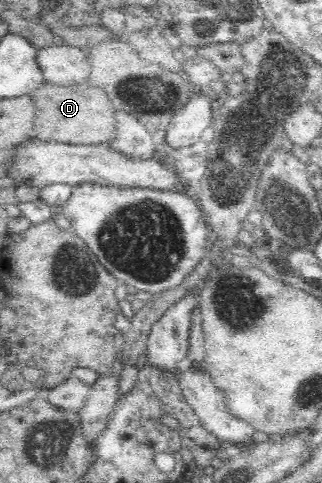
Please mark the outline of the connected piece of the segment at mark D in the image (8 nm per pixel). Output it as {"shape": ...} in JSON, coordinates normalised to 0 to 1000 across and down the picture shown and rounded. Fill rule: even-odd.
{"shape":[[[137,170],[96,197],[112,211],[112,226],[118,226],[102,251],[102,269],[109,284],[121,290],[149,292],[149,288],[161,288],[180,296],[224,296],[224,300],[242,300],[242,296],[248,300],[311,300],[348,284],[348,267],[360,263],[354,222],[342,217],[329,193],[311,180],[298,180],[286,172],[193,180],[193,176]]]}

